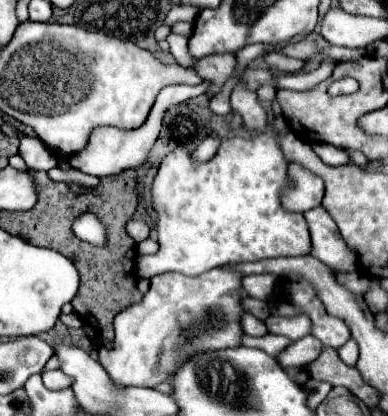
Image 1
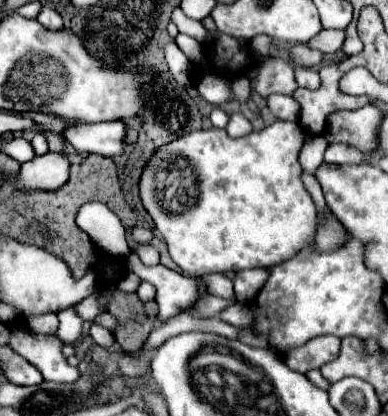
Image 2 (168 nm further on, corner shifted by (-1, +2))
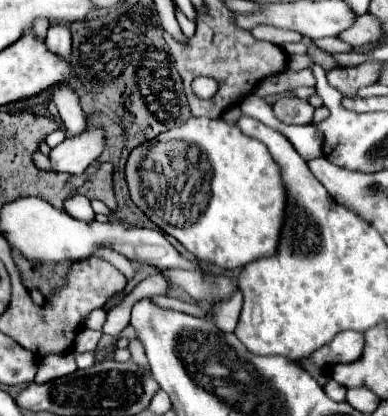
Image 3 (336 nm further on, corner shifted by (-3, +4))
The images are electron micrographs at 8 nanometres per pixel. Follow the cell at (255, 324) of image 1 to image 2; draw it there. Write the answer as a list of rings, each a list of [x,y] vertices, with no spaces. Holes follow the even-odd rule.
[[[236,302],[236,304],[232,304],[220,312],[220,320],[228,322],[232,326],[238,326],[238,328],[248,328],[254,322],[254,314],[246,304]]]

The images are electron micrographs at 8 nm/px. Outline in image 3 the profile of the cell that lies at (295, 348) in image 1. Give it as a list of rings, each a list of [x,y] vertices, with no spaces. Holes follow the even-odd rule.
[[[340,332],[330,344],[316,350],[310,358],[316,366],[334,366],[338,362],[354,362],[362,356],[364,334],[362,332]]]

